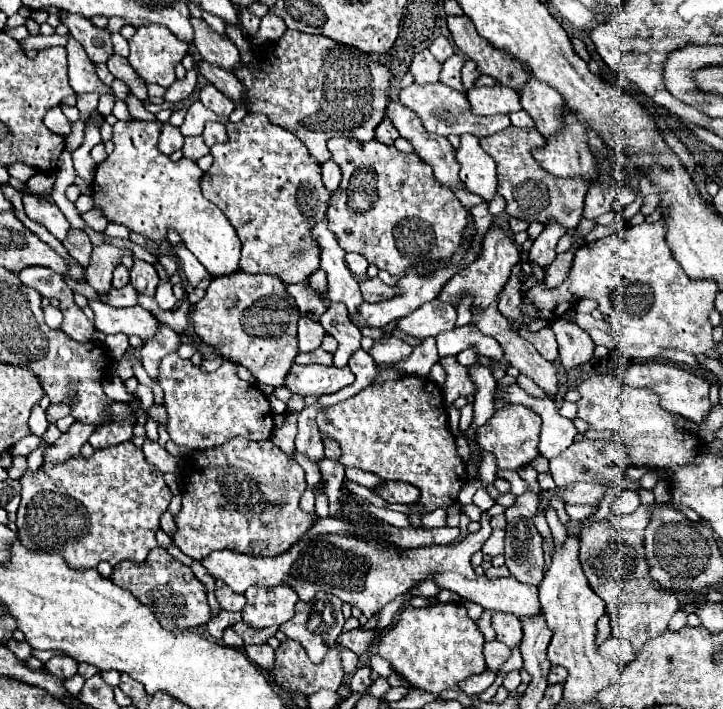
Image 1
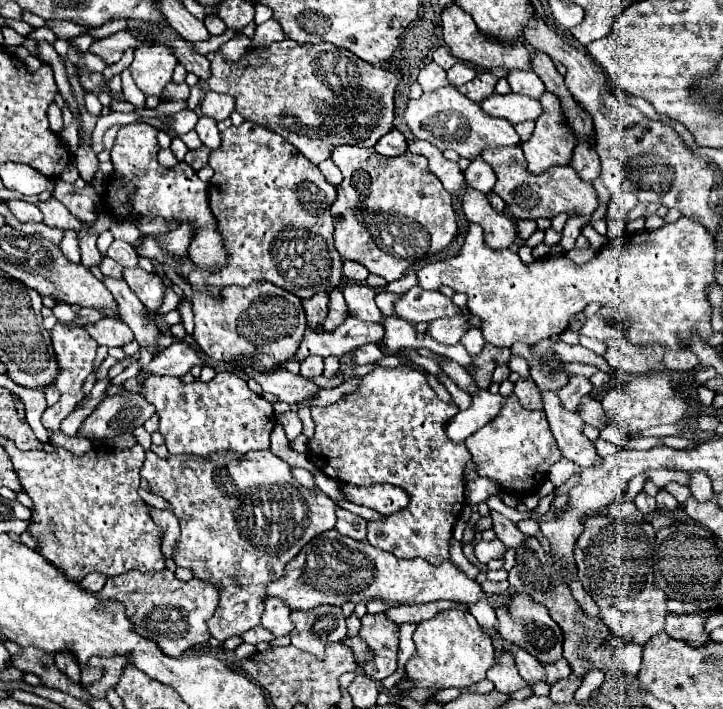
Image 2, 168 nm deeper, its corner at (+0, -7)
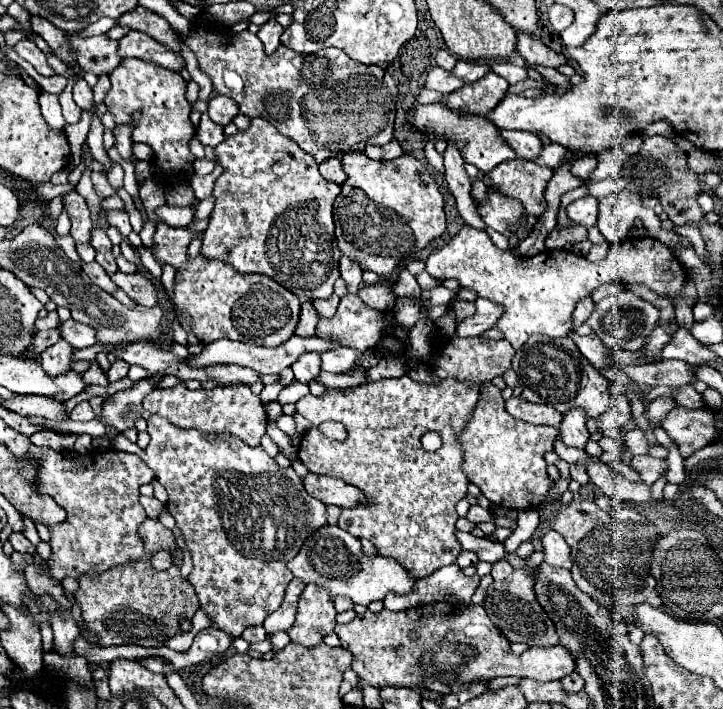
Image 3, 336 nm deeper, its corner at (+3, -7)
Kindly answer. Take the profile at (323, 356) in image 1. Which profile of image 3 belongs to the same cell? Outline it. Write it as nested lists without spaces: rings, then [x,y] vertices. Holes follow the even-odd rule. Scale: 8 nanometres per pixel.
[[[313,352],[303,354],[291,368],[295,372],[295,380],[309,384],[321,372],[321,358],[319,354],[313,354]]]

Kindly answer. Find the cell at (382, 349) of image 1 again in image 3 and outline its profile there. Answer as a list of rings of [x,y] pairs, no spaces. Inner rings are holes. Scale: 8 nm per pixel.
[[[335,348],[321,354],[321,370],[325,372],[349,372],[363,352],[355,352],[355,348]]]

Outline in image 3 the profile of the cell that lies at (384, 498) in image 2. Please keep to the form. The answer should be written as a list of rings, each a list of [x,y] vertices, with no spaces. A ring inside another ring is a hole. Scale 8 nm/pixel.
[[[309,472],[303,478],[303,486],[311,496],[319,498],[325,504],[335,504],[341,508],[355,508],[355,506],[369,504],[367,496],[363,496],[363,492],[359,492],[359,488],[355,488],[343,480],[337,480],[337,478],[327,478],[327,476]]]

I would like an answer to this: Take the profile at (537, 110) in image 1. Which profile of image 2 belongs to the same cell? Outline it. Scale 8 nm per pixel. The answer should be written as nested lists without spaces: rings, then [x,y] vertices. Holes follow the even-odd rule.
[[[512,70],[506,74],[506,80],[508,80],[512,92],[524,94],[524,96],[540,98],[542,92],[546,90],[542,80],[532,70]]]

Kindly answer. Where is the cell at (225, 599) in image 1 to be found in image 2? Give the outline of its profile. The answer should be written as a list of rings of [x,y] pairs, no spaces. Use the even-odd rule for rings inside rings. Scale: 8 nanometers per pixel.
[[[146,450],[144,470],[140,474],[148,480],[150,492],[162,496],[180,522],[180,542],[174,562],[190,568],[194,578],[202,578],[218,588],[220,600],[214,616],[208,620],[208,630],[220,642],[236,634],[240,636],[252,626],[260,624],[264,600],[268,598],[266,586],[284,574],[284,566],[300,552],[304,544],[336,524],[334,500],[318,488],[312,492],[298,484],[290,472],[290,466],[270,450],[246,452],[242,456],[234,452],[216,452],[206,458],[194,454],[158,458],[152,450]],[[296,532],[300,532],[298,543],[282,552],[284,542],[296,540]]]

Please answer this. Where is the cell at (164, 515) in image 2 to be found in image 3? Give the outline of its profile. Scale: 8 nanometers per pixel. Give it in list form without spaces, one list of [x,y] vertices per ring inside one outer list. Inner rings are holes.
[[[141,496],[141,498],[139,498],[139,502],[141,502],[141,506],[145,508],[147,516],[149,516],[149,518],[153,518],[153,520],[157,520],[157,518],[159,518],[159,514],[165,510],[165,504],[163,504],[163,502],[159,502],[155,496],[151,496],[151,498]]]

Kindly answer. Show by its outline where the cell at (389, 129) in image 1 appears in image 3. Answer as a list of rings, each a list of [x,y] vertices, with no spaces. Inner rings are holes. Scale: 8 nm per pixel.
[[[391,140],[385,146],[367,146],[365,154],[369,158],[373,158],[373,160],[393,160],[393,158],[397,158],[397,156],[403,154],[403,148],[399,146],[397,140]]]

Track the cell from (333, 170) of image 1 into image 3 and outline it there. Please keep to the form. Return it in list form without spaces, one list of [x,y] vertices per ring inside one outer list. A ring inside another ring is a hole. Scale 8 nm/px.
[[[329,158],[329,160],[321,162],[321,164],[319,164],[319,172],[321,172],[323,178],[327,178],[327,180],[331,180],[331,182],[335,182],[335,184],[343,184],[345,178],[347,178],[345,172],[341,170],[341,164],[339,164],[337,158]]]

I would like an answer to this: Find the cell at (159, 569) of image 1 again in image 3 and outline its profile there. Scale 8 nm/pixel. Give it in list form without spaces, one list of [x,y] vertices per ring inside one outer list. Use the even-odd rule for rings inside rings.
[[[145,520],[139,528],[139,535],[145,542],[146,559],[143,562],[115,566],[99,576],[79,578],[79,592],[75,592],[75,598],[81,606],[87,628],[99,636],[99,646],[137,644],[145,648],[161,648],[169,638],[179,634],[179,620],[183,620],[183,616],[191,620],[201,606],[191,584],[179,576],[177,566],[171,566],[165,572],[155,572],[149,563],[151,554],[161,548],[174,555],[172,532],[163,528],[159,520]]]

